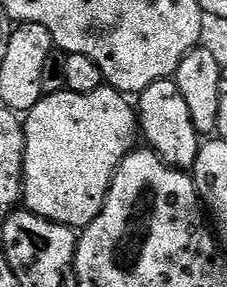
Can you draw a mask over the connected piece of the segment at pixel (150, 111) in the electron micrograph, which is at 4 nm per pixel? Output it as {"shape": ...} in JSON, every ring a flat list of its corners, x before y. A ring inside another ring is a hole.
{"shape":[[176,78,155,81,136,96,135,110,140,134,146,139,148,150,153,151,165,164,179,171,192,172,203,144,202,136,191,121,183,93,179,93]]}

